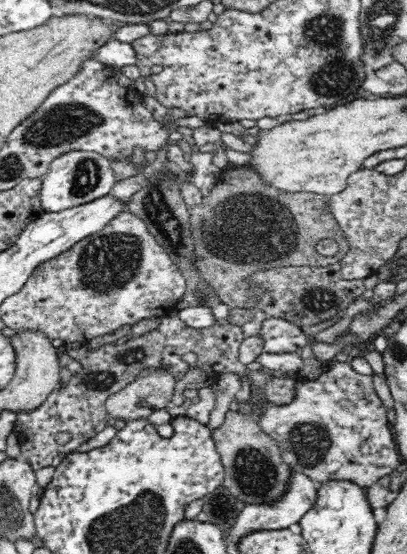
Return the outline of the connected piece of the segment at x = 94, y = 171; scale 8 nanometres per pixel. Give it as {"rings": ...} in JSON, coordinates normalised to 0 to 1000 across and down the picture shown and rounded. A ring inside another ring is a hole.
{"rings":[[[167,273],[138,283],[98,325],[98,368],[115,384],[155,381],[253,356],[275,345],[285,330],[270,291],[231,273]]]}

